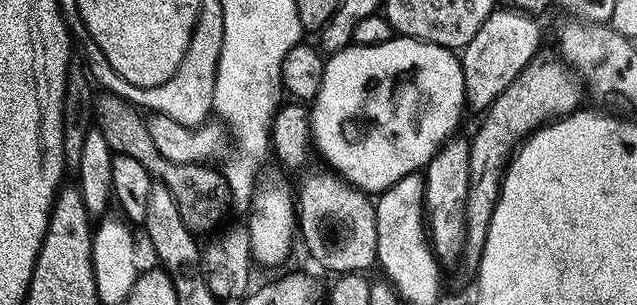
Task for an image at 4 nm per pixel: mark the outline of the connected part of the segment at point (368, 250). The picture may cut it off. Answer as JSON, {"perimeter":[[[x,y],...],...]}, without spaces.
{"perimeter":[[[323,169],[324,171],[316,171],[303,177],[300,183],[300,189],[296,191],[296,204],[297,204],[297,224],[298,233],[300,238],[302,237],[304,245],[309,255],[314,259],[315,263],[325,269],[325,272],[332,273],[336,267],[344,267],[348,273],[360,273],[366,271],[372,263],[376,263],[378,254],[380,251],[380,236],[377,233],[377,219],[376,219],[376,208],[373,200],[363,191],[357,190],[352,184],[345,182],[341,177],[336,175],[335,172]]]}

